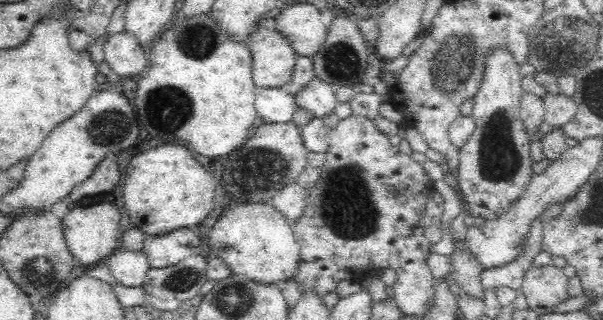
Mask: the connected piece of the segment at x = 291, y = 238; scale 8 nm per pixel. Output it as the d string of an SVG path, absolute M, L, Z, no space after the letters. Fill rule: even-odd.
M270 203L229 204L206 238L207 247L223 260L233 274L263 283L282 283L293 278L300 259L300 246L286 217Z

